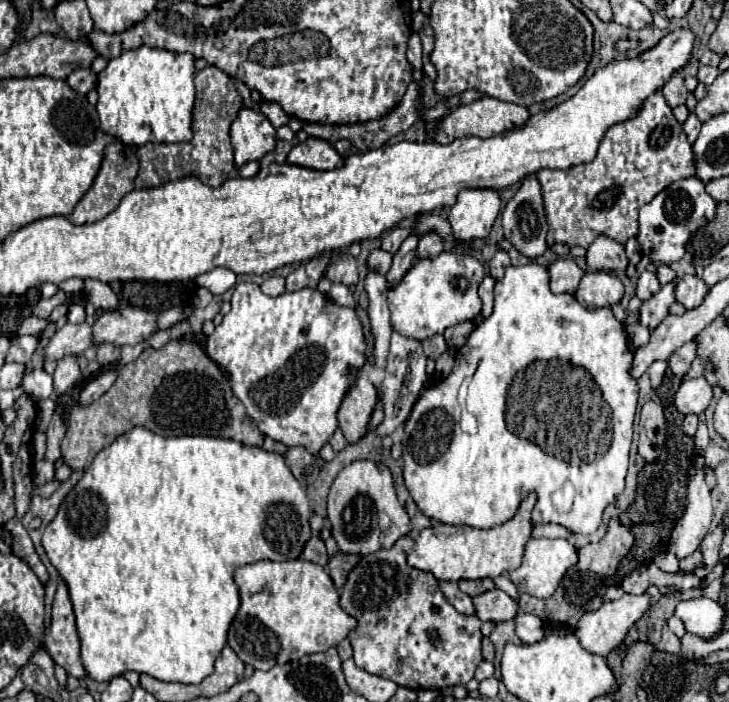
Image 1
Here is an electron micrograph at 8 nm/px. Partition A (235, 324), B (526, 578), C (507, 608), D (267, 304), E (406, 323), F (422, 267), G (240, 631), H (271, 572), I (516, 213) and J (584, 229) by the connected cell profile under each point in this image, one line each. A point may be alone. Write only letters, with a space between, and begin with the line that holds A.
A D
B
C
E F
G H
I
J

